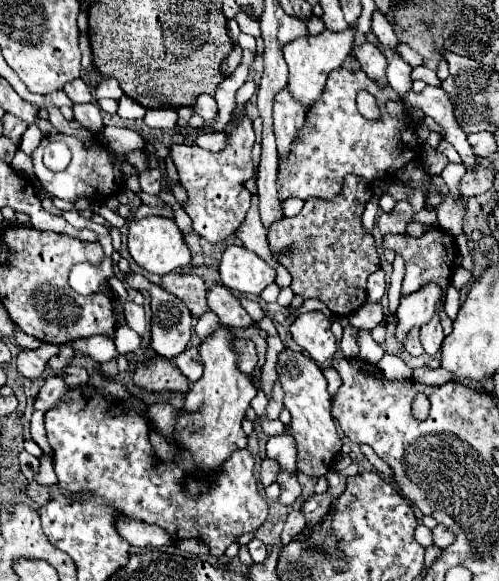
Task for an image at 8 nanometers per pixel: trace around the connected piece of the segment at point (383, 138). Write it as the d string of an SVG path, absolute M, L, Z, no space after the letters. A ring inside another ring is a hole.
M333 71L327 79L321 99L313 105L313 111L307 113L305 127L301 129L297 143L293 143L293 155L289 155L289 163L285 163L287 167L283 169L279 165L277 187L281 201L291 197L331 199L333 195L337 195L343 177L349 173L359 175L371 183L377 177L395 173L401 165L415 159L419 145L415 129L409 123L399 121L385 111L385 101L389 99L399 99L399 95L391 87L381 91L363 71ZM361 89L375 95L381 111L379 119L365 119L357 111L355 97Z

